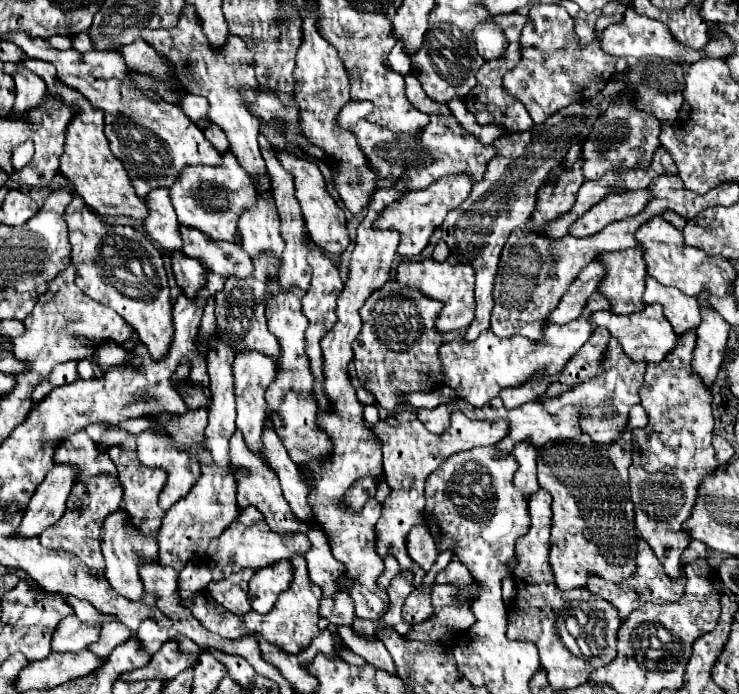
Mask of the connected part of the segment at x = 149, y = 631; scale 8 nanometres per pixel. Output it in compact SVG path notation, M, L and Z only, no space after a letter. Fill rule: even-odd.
M142 620L136 638L140 640L140 648L154 656L154 652L160 650L160 646L168 640L168 634L162 634L162 628L156 624L156 620Z

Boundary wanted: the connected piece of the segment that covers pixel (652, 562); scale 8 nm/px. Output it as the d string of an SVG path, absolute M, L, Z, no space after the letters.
M636 538L636 572L622 580L620 584L612 584L612 582L606 582L604 578L600 576L594 576L594 574L588 574L588 584L586 588L592 592L592 594L598 594L602 596L604 600L608 600L610 604L614 604L618 610L620 610L620 616L622 620L628 618L630 612L634 612L636 608L640 608L642 604L646 602L656 602L656 604L666 604L666 602L676 602L682 594L684 594L684 586L686 586L686 576L682 572L680 578L670 578L666 572L664 572L664 566L662 562L658 560L658 556L650 550L648 542L644 538Z

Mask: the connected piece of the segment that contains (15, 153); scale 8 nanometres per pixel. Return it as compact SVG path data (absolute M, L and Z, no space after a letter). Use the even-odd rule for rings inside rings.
M24 142L24 144L18 144L12 148L12 170L20 170L24 168L30 160L32 160L32 154L34 154L34 144L32 142Z

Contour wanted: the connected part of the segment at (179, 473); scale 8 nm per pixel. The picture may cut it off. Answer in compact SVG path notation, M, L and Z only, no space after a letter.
M142 432L136 438L138 460L146 466L158 466L168 472L168 482L160 492L160 508L168 510L176 500L184 498L196 478L200 476L198 460L192 460L186 452L180 452L174 444L164 444L164 440L156 440L150 432Z

